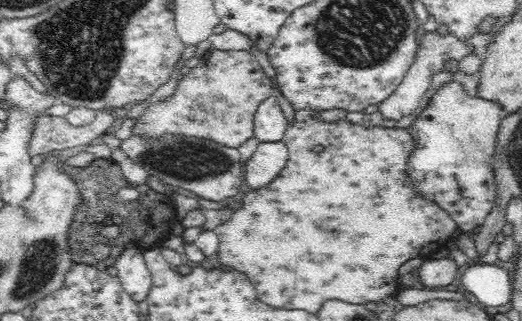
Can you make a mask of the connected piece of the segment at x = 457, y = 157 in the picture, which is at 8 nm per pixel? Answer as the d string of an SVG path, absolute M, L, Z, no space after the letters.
M450 82L438 88L422 107L420 114L414 117L409 127L414 138L414 147L408 153L407 172L412 178L414 186L422 196L434 201L440 208L457 223L460 232L473 232L484 221L484 215L491 211L493 202L497 197L493 166L488 157L494 153L494 133L498 124L505 117L503 111L495 103L472 97L466 93L462 85Z

